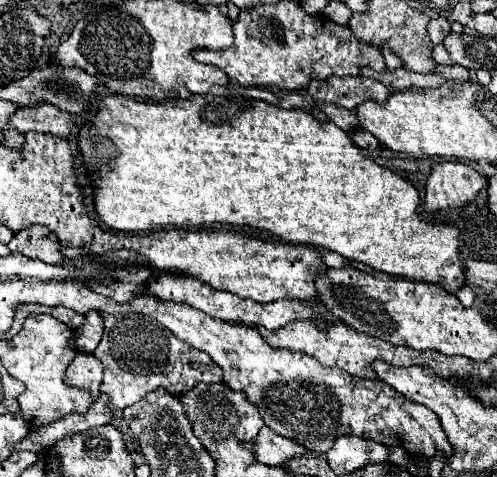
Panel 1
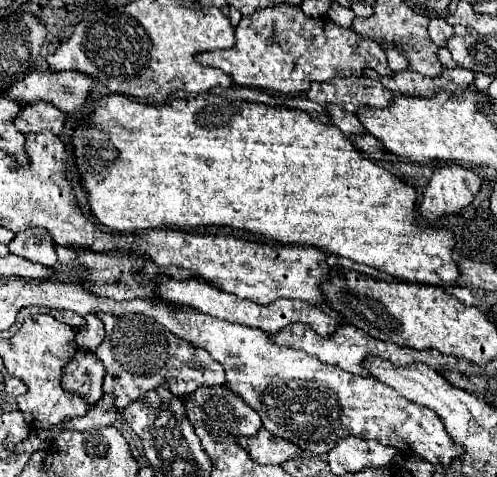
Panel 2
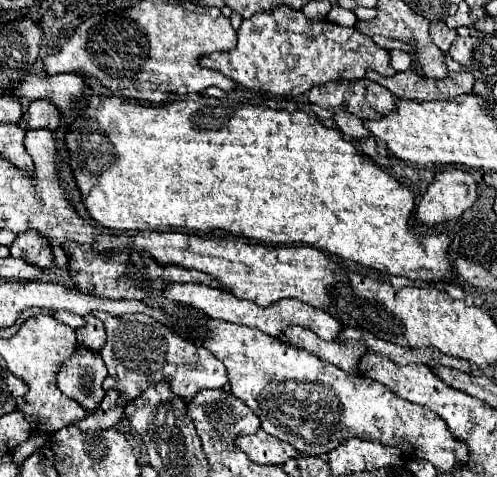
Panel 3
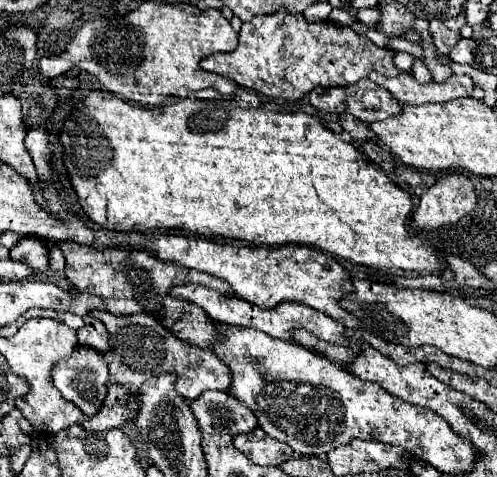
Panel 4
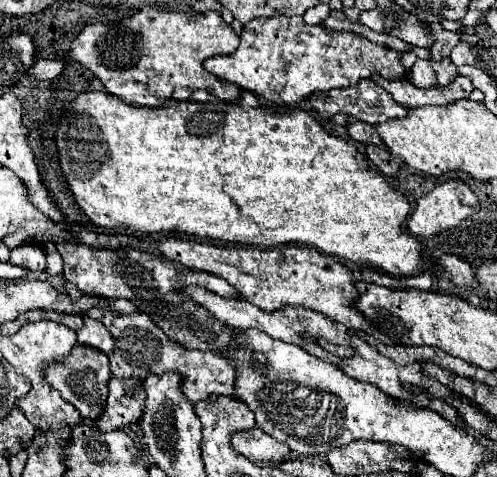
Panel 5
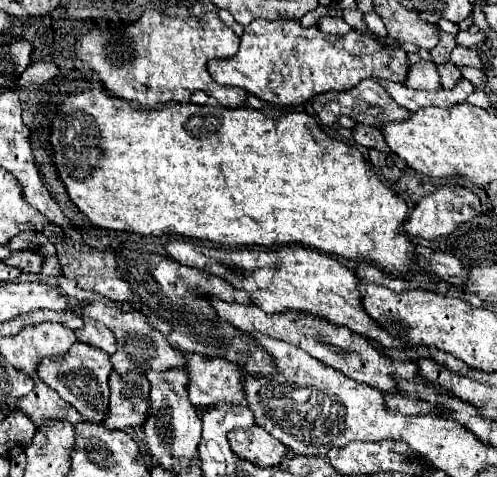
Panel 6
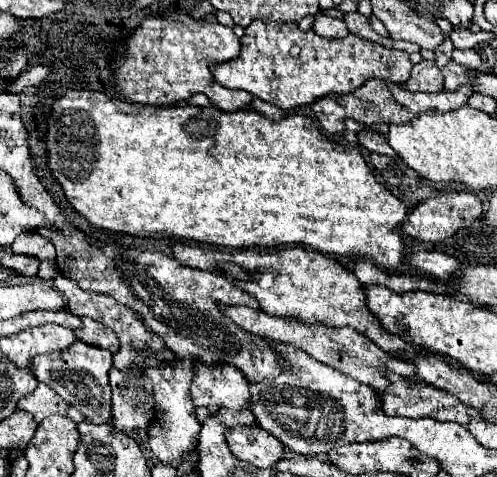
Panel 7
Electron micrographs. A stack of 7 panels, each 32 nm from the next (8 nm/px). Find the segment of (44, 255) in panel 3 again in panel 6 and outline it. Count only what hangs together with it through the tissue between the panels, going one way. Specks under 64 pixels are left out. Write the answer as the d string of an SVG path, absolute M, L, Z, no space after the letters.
M32 250L12 252L12 254L10 254L8 258L4 258L2 262L8 264L8 266L14 266L14 268L26 272L26 274L36 274L36 272L40 272L40 268L42 268L42 258L40 258L36 252L32 252Z

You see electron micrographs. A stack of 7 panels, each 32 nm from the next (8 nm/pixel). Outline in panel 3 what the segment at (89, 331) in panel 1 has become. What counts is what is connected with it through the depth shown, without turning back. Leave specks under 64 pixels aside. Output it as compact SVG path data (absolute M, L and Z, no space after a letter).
M92 314L84 316L86 324L82 328L76 330L76 336L78 336L78 344L84 348L99 351L106 342L106 330L104 330L104 324L100 324L98 318L94 318Z

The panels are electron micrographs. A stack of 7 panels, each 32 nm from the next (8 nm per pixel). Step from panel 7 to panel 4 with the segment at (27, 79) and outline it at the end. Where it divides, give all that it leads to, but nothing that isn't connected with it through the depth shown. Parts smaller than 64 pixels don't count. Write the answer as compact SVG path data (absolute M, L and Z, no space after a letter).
M144 2L134 10L132 14L124 18L96 18L92 22L86 22L80 32L72 38L66 52L60 56L40 58L38 62L38 74L46 80L52 80L64 72L68 72L72 66L78 66L90 74L94 74L108 92L120 96L128 102L148 104L148 106L160 106L160 102L166 96L178 96L188 98L196 90L202 88L214 88L222 92L224 96L232 96L236 92L236 86L232 80L224 80L224 76L216 76L212 72L206 72L200 68L200 60L204 60L210 54L216 52L232 52L238 46L238 34L232 30L230 22L220 14L220 10L207 9L199 14L188 14L180 10L178 6L168 6L160 2Z

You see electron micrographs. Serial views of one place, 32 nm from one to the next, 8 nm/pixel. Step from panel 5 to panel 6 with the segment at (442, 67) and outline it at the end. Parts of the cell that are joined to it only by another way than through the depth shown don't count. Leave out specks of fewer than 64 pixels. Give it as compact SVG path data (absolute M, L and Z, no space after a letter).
M446 62L440 68L440 78L442 78L442 88L444 90L452 90L456 86L458 80L462 80L462 68L452 64L452 62Z

